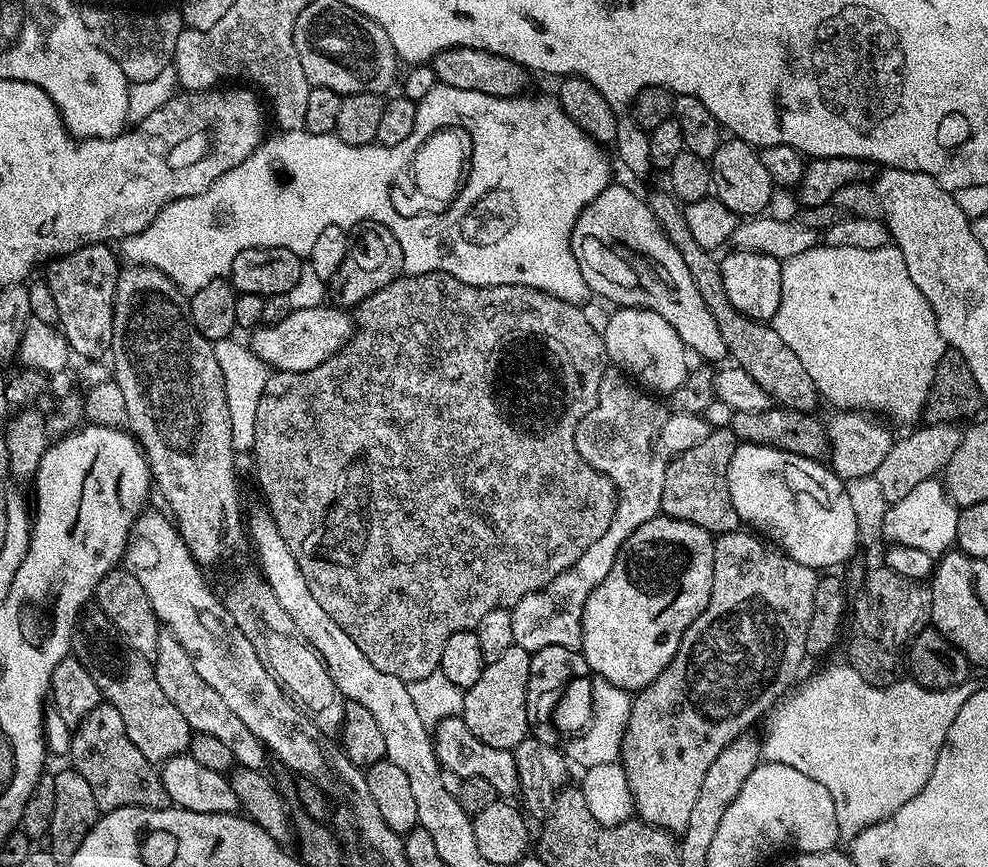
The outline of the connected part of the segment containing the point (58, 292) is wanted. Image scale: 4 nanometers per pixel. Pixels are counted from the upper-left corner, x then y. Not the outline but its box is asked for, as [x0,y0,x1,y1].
[46,243,122,362]

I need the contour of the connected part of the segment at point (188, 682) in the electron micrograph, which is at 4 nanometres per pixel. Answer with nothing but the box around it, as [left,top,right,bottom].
[154,635,266,769]

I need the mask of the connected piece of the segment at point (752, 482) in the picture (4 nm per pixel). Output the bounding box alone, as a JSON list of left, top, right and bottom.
[728,443,860,570]

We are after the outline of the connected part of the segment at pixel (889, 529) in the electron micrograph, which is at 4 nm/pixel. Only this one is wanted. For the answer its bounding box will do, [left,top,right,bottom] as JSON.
[884,479,960,554]

